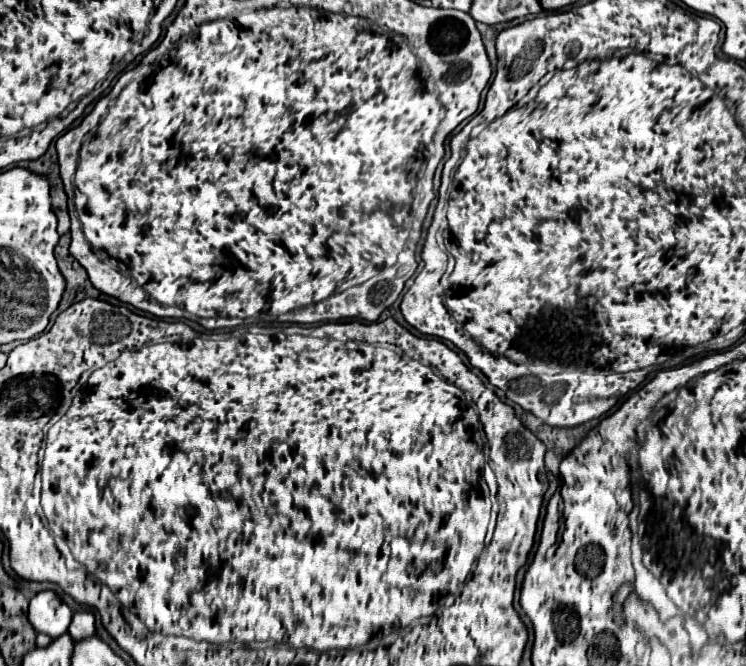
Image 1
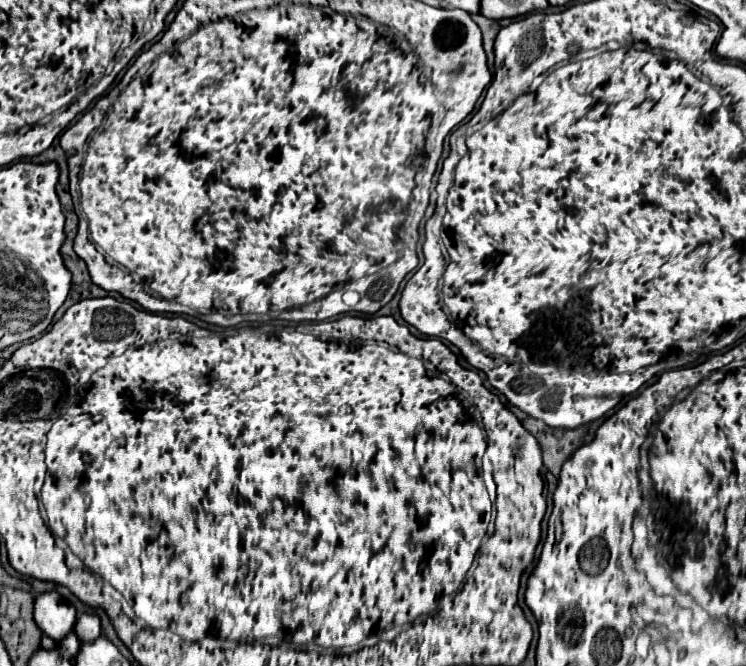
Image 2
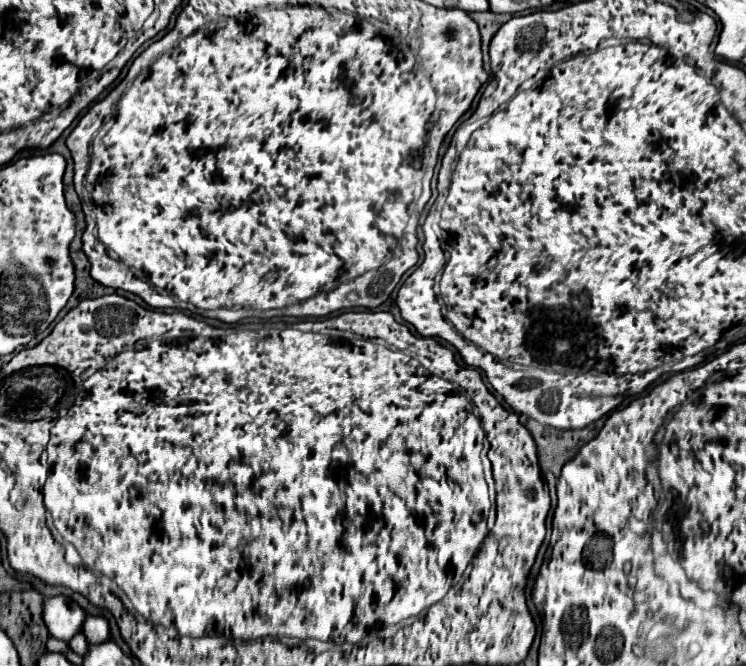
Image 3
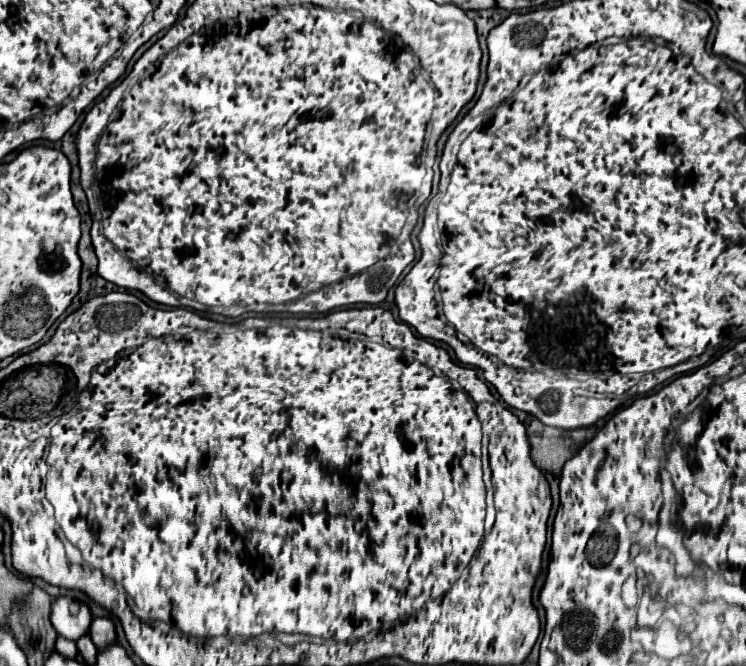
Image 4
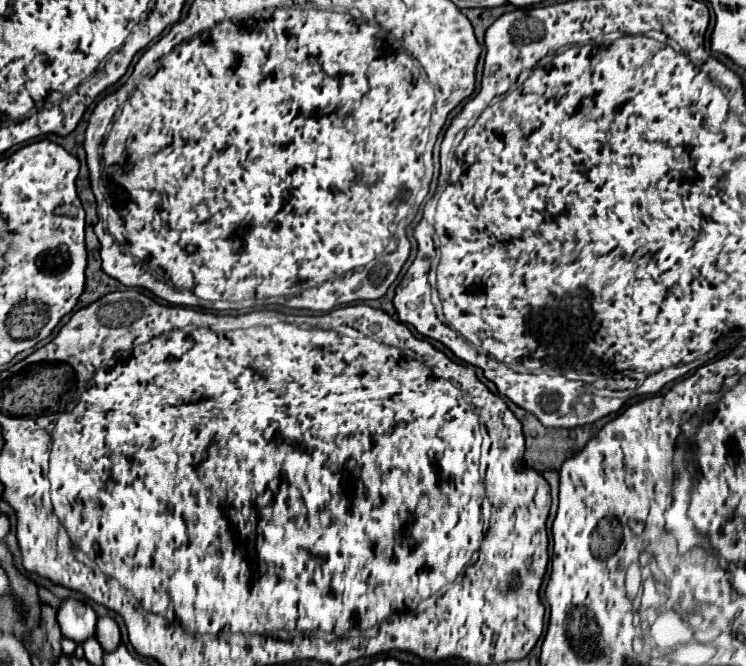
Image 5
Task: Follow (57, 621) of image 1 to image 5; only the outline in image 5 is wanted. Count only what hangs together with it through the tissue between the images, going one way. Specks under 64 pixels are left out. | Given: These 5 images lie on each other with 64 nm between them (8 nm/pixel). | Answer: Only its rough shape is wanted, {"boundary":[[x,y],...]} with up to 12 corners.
{"boundary":[[74,598],[60,602],[64,638],[76,644],[94,636],[98,618]]}

